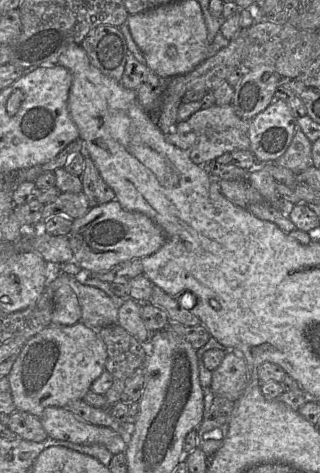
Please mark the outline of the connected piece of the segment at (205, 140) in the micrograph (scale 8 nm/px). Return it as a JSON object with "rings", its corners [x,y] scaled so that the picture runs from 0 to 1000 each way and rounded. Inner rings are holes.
{"rings":[[[666,222],[650,230],[619,233],[578,256],[550,260],[516,290],[528,302],[581,321],[606,347],[638,349],[697,326],[738,317],[778,319],[778,268],[781,256],[750,249],[725,222]]]}

